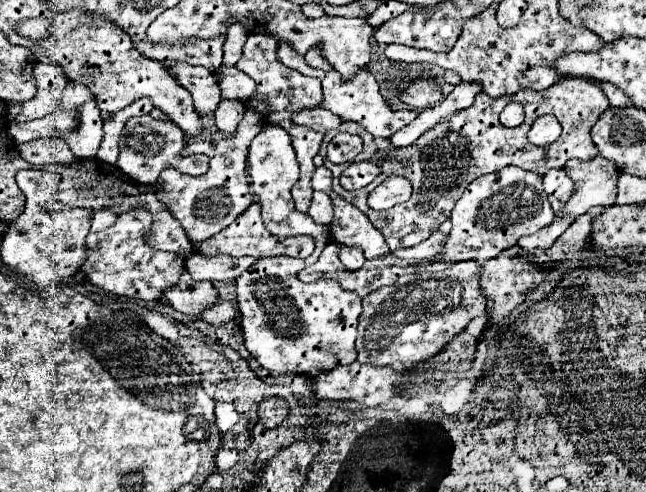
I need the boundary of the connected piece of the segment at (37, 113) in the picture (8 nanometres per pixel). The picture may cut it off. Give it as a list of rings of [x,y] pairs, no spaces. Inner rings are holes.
[[[36,62],[34,78],[36,78],[38,94],[24,104],[22,112],[16,116],[16,122],[44,118],[52,114],[52,110],[56,110],[58,104],[62,104],[62,92],[68,84],[68,78],[60,66]]]

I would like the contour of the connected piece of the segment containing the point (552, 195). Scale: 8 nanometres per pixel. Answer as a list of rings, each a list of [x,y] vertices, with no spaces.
[[[548,170],[544,176],[544,192],[548,194],[548,200],[556,212],[560,212],[570,196],[574,194],[574,182],[566,176],[566,172],[560,170]]]

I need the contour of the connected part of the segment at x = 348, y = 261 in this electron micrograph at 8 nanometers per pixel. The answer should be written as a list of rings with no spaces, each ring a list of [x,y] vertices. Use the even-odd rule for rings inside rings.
[[[340,246],[340,254],[338,256],[342,258],[344,270],[350,270],[350,272],[360,270],[364,260],[366,260],[364,254],[362,254],[362,248],[354,248],[354,246]]]

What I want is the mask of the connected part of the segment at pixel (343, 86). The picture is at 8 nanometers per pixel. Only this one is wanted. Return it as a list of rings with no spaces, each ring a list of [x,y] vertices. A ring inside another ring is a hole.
[[[282,43],[279,45],[277,58],[280,62],[284,62],[288,68],[298,70],[300,74],[306,76],[316,76],[322,82],[324,88],[324,102],[322,108],[338,114],[342,120],[354,120],[358,124],[362,124],[372,136],[382,136],[382,138],[390,138],[396,130],[400,130],[402,126],[410,124],[412,120],[418,118],[416,110],[390,110],[390,106],[386,104],[386,100],[382,98],[380,90],[378,90],[378,82],[372,78],[372,74],[368,70],[360,70],[350,82],[344,82],[342,76],[336,70],[324,72],[318,68],[312,68],[306,64],[306,60],[300,54],[294,54],[294,50],[290,50],[290,45]]]

